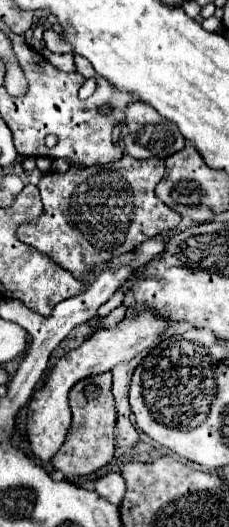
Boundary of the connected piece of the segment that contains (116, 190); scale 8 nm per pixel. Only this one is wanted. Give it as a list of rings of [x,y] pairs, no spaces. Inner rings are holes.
[[[127,154],[111,166],[71,166],[65,174],[51,172],[39,182],[45,212],[37,220],[19,226],[19,238],[79,276],[93,264],[111,260],[179,226],[181,216],[155,196],[155,186],[163,174],[165,164],[161,158],[137,160]],[[109,170],[119,172],[121,178],[109,178]]]

